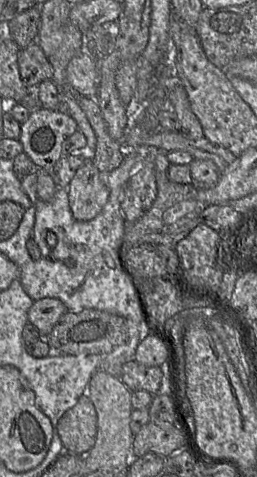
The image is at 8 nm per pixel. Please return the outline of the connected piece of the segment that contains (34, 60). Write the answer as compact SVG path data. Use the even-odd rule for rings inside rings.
M36 42L20 49L18 66L22 81L30 89L53 78L52 65Z

